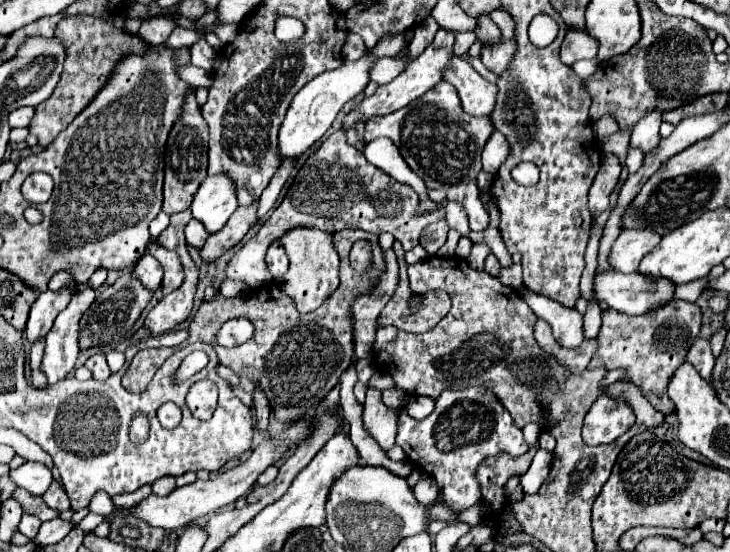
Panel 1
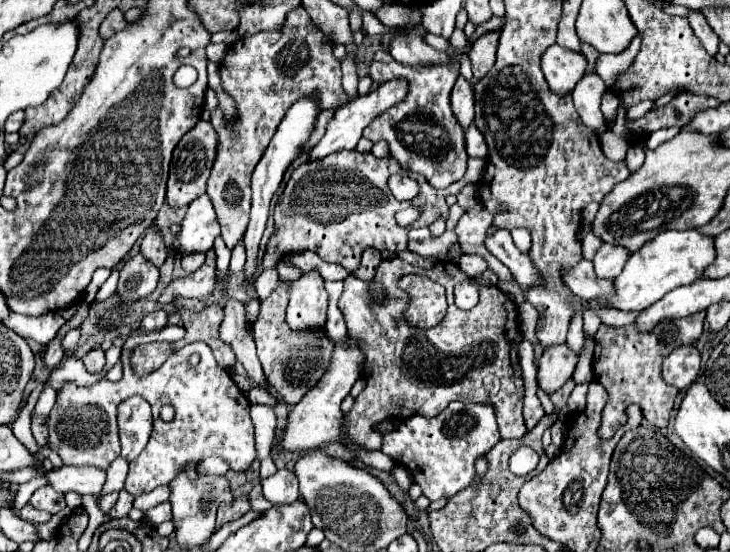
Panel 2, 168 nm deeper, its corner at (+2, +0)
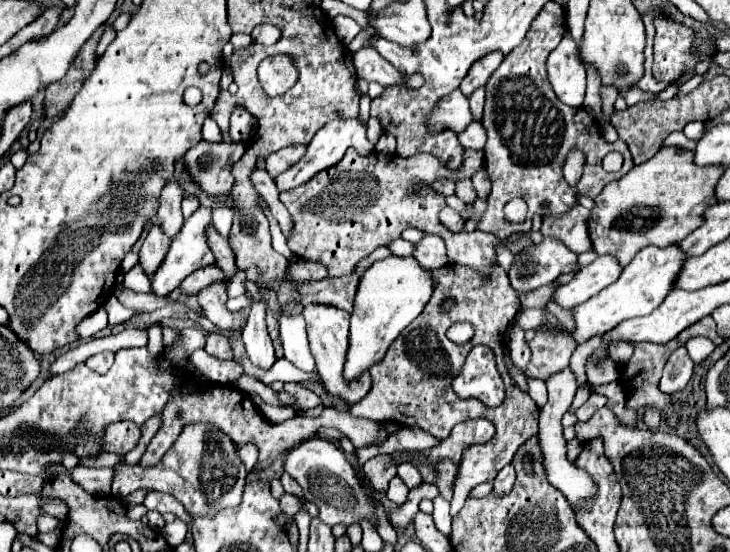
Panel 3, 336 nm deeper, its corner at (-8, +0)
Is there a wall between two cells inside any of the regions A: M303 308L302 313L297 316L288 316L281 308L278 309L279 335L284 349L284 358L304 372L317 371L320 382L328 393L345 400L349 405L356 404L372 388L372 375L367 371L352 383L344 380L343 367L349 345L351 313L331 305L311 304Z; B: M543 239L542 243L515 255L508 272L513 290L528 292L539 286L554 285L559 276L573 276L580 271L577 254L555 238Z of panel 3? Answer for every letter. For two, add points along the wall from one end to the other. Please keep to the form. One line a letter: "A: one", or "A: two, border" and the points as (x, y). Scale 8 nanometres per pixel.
A: two, border (302, 313), (308, 347), (317, 370)
B: one

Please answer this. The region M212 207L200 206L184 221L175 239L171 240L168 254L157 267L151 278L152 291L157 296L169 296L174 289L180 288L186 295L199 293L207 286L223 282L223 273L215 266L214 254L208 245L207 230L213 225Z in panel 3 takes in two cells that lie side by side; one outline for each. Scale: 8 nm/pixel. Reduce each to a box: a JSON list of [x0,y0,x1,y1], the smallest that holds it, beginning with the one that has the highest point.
[[151,206,215,297],[180,263,223,295]]

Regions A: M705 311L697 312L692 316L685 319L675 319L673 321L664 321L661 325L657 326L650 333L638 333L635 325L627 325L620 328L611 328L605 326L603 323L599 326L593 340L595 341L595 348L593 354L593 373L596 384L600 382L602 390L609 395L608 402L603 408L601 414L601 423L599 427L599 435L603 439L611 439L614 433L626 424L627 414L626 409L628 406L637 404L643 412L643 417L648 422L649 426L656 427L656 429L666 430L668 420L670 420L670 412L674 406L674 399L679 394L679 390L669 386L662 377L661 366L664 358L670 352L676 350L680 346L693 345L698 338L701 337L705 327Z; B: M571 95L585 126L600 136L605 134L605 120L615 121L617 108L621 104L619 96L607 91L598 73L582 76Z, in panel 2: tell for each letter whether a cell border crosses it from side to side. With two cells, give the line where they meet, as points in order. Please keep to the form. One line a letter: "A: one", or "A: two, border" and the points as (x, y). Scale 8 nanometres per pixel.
A: one
B: two, border (607, 91), (600, 98), (600, 110), (605, 119)

